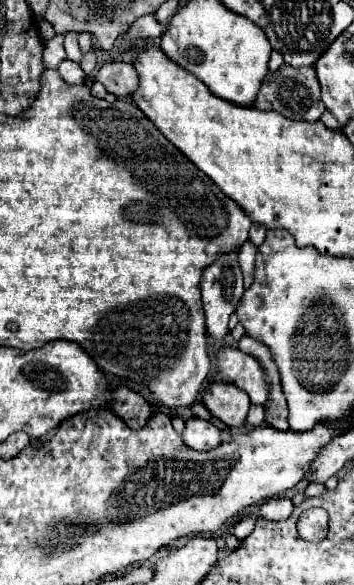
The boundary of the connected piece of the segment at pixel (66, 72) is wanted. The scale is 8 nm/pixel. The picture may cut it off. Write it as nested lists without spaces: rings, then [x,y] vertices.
[[[67,58],[57,66],[57,72],[59,72],[61,78],[63,78],[67,84],[71,84],[71,86],[75,86],[75,84],[83,84],[86,77],[83,69],[79,68],[75,62],[67,60]]]

